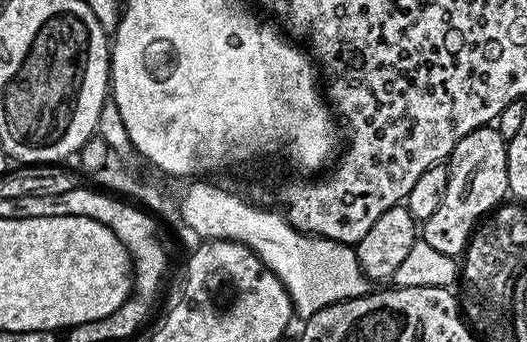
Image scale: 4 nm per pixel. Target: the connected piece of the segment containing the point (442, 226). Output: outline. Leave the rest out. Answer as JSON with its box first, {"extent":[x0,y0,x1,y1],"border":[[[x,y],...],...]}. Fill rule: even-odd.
{"extent":[423,125,509,258],"border":[[[484,125],[482,129],[471,131],[471,135],[463,135],[463,139],[459,139],[448,162],[447,195],[443,195],[443,203],[439,203],[435,215],[423,223],[423,239],[435,247],[435,251],[460,258],[478,222],[506,200],[509,193],[508,150],[503,135],[499,135],[493,125]]]}

